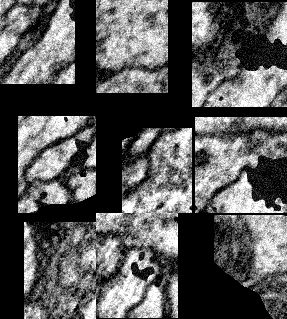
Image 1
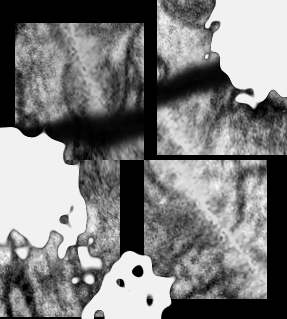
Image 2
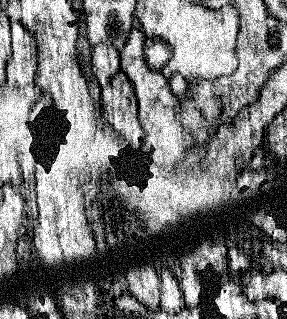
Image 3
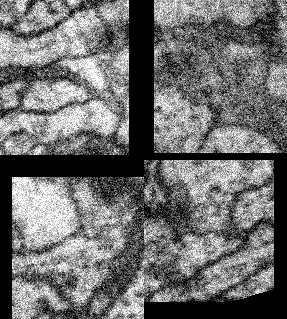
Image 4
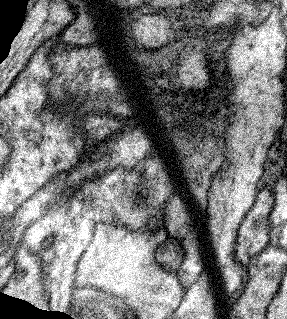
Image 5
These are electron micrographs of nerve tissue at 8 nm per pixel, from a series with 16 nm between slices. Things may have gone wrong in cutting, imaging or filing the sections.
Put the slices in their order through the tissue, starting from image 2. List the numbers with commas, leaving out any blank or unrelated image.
2, 3, 1, 5, 4

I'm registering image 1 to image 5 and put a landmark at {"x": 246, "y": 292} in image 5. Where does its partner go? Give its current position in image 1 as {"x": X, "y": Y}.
{"x": 68, "y": 68}

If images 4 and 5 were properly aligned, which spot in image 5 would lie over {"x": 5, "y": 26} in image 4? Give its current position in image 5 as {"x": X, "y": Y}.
{"x": 247, "y": 274}

